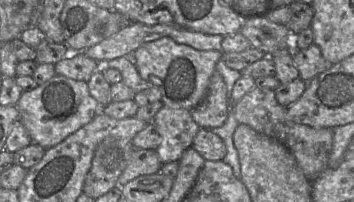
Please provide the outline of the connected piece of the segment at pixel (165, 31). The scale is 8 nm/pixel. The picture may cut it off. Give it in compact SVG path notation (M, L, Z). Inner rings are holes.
M140 22L125 23L123 27L114 35L86 49L83 53L97 62L105 62L122 56L130 56L141 45L169 37L175 29L183 28L173 24L145 25Z

